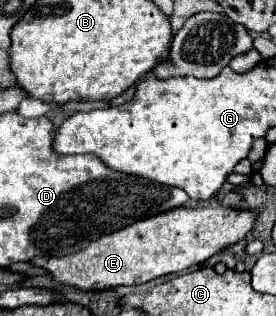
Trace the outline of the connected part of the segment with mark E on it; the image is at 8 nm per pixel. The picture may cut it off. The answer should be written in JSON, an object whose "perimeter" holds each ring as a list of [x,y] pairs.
{"perimeter":[[[176,207],[150,219],[142,219],[116,233],[92,241],[86,249],[66,257],[38,257],[32,263],[50,271],[58,283],[80,289],[104,289],[118,285],[140,285],[156,277],[178,273],[204,263],[208,257],[242,241],[256,223],[254,211],[236,207]]]}

